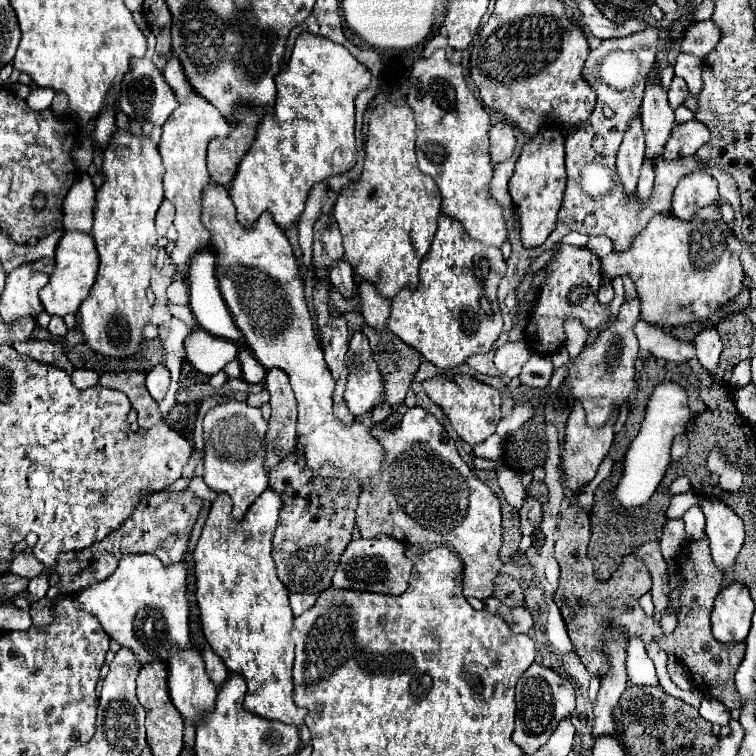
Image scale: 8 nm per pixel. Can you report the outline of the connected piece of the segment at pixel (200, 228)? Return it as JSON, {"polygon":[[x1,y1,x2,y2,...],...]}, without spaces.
{"polygon":[[175,54,169,56,169,60,163,68,163,76,165,76,165,82,173,88,173,92,179,100,177,110,163,124,159,152,161,152,161,158,163,158,163,166,165,166,165,176,163,176,165,198,171,200,173,206,175,206,173,226,179,232,179,238,175,242,171,258,177,264,177,272,185,276,187,266,191,262,191,256,195,252,199,252,201,248,209,246,209,232,205,230,205,226,199,220,199,216,201,216,201,192,211,182,211,176,209,176,207,164,205,164,207,142,211,138,217,138,217,136,219,138,227,136,229,134,229,124,227,124,225,116,209,100,203,100,203,96,199,96,199,92,195,92,189,86,189,80,187,80,187,76,181,68,181,62]]}

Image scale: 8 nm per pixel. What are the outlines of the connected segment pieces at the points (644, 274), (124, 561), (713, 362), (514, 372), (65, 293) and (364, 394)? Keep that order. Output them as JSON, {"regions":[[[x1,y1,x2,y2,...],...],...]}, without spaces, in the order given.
{"regions":[[[709,204,707,208,701,208,693,216,693,220,687,220,687,222,679,220,671,212,653,216,647,228,639,232,639,236,635,236,627,252,613,252,601,260,605,282,611,282,621,274,639,276,639,280,633,280,633,282,641,298,641,318,649,324,683,326,695,320,709,318,719,306,723,306,733,296,737,296,743,286,743,266,739,262,741,242,729,230,727,222,721,218,719,208,721,208,719,204]],[[127,554,119,560,117,570,107,580,95,582,85,592,77,594,77,604,87,612,97,614,103,630,121,646,131,648,141,664,147,664,155,658,165,662,169,658,171,644,177,644,179,648,185,648,189,644,189,606,185,598,185,578,187,572,181,562,165,566,157,556,151,554]],[[703,328,697,338,697,358,701,362,703,368,707,368,709,372,717,370,717,362,719,362,719,354,723,350,723,342,719,340,719,334,715,328]],[[505,342,497,352,495,352,495,366,501,374,503,380,517,378,523,364,531,358,531,352,525,342]],[[65,230,63,238,57,244,55,252,55,272,51,274,47,286,39,292,43,308,49,316,67,316,75,314,81,306,81,302,87,298,91,286,95,284,95,274,97,274,97,264,99,264,99,254,95,250,91,234,77,232,77,230]],[[363,332,351,336,345,366,349,370,345,402,349,412,359,418,385,400,385,378,379,372,379,364,373,360,369,340]]]}

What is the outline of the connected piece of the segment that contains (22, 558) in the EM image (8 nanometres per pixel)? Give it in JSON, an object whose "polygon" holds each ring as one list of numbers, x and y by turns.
{"polygon":[[19,552,11,558,7,572,23,578,31,578,31,576,37,576,39,572,47,572,47,568,31,552]]}

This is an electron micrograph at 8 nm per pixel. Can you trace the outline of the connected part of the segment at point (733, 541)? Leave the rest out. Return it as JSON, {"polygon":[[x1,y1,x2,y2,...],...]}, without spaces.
{"polygon":[[699,498,707,518,707,538,711,542,713,562,725,572,733,566,743,546,743,520,717,498]]}

